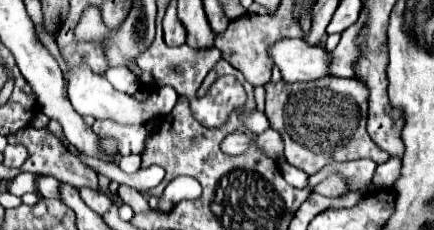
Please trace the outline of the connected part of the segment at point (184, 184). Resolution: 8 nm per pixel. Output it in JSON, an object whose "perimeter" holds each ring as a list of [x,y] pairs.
{"perimeter":[[[178,176],[166,186],[164,194],[160,196],[158,210],[160,212],[170,212],[178,202],[192,200],[192,198],[198,198],[198,196],[200,196],[200,184],[194,178]]]}

